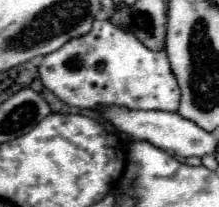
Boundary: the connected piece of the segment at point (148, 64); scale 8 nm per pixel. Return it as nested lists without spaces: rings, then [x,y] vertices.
[[[107,18],[93,22],[93,30],[83,38],[73,38],[59,50],[47,54],[39,64],[39,76],[45,88],[49,88],[59,100],[77,108],[99,108],[99,106],[125,106],[131,110],[165,110],[175,112],[179,108],[179,86],[171,74],[167,54],[147,50],[133,34],[113,26]]]

